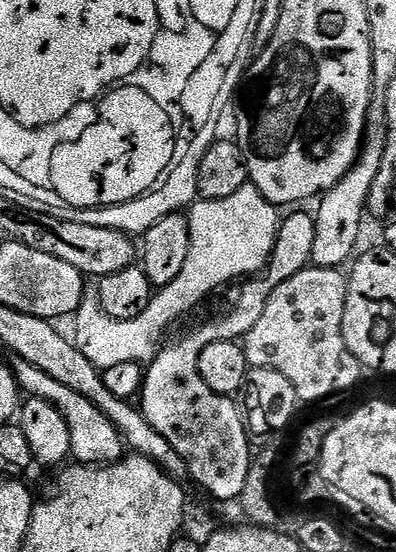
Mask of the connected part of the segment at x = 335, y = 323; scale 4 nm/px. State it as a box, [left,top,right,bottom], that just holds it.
[242,265,362,402]

